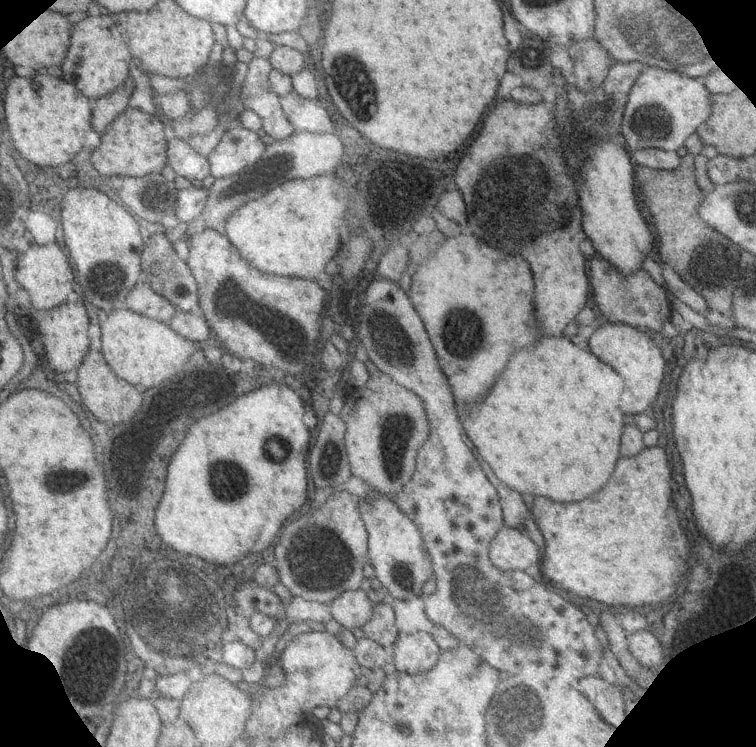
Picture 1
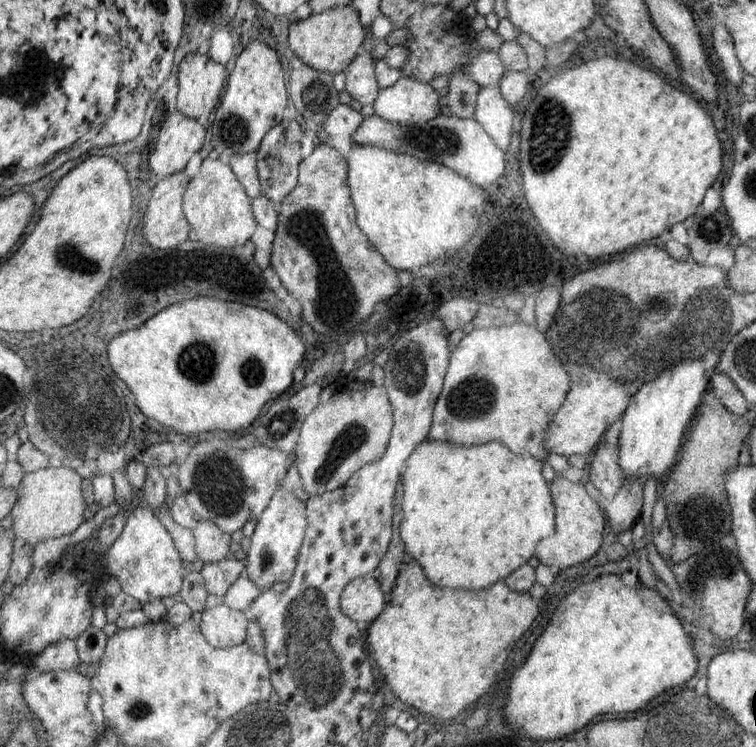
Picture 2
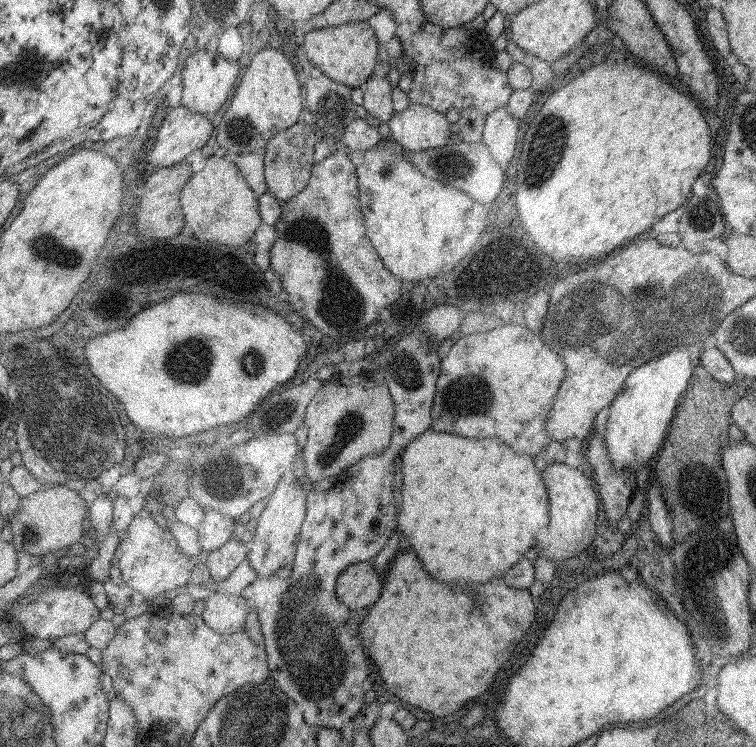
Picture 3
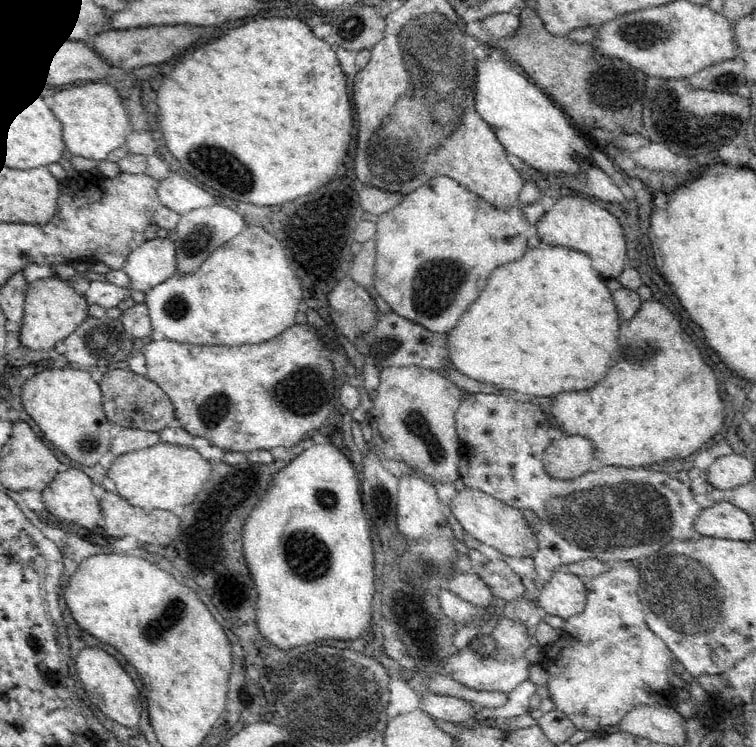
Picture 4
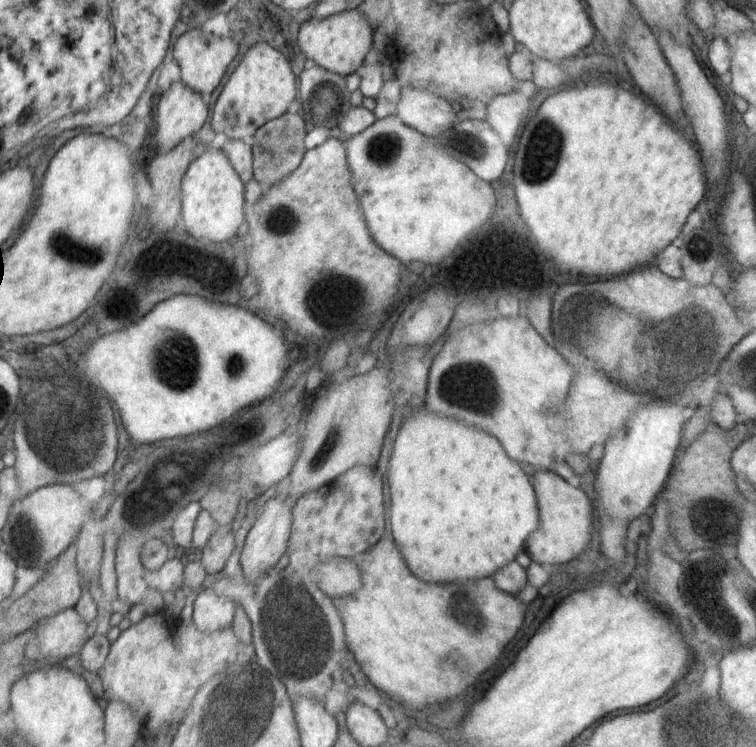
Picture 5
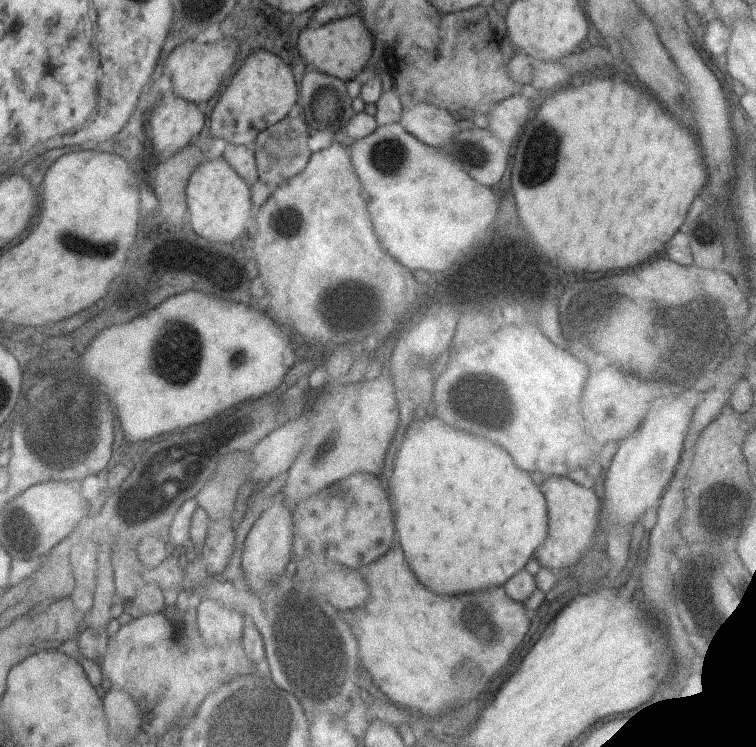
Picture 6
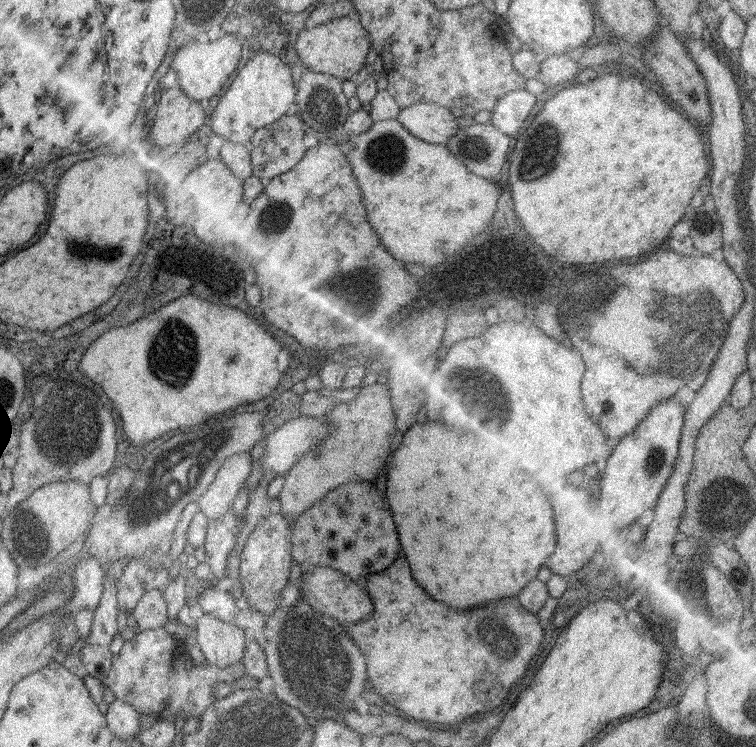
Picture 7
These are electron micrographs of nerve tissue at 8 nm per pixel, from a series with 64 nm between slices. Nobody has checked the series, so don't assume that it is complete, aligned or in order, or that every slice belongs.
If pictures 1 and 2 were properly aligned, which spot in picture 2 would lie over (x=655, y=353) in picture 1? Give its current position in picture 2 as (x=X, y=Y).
(x=599, y=539)

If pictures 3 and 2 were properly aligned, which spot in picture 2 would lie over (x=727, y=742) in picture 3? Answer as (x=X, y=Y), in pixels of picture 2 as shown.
(x=715, y=734)

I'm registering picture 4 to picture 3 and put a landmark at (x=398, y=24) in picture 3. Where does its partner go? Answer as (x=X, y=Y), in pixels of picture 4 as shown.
(x=40, y=253)

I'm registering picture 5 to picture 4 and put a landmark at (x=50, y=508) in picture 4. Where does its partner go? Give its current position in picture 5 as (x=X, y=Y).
(x=165, y=97)

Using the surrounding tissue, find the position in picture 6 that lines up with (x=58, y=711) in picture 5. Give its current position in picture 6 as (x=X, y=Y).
(x=54, y=695)

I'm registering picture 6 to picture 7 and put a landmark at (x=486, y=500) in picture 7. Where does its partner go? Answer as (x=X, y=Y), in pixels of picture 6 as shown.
(x=481, y=489)

